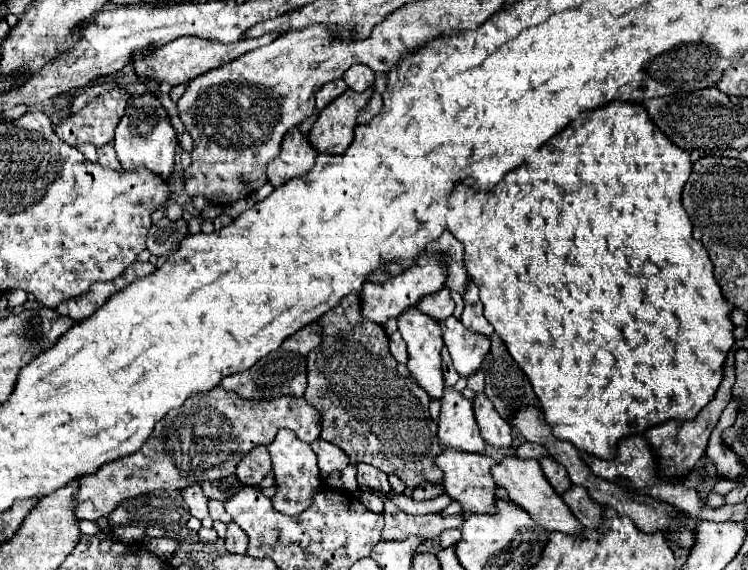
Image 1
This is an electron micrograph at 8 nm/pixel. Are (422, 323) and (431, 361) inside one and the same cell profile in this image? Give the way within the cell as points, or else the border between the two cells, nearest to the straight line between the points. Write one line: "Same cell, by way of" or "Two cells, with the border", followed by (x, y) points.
Same cell, by way of (416, 353), (430, 362)

